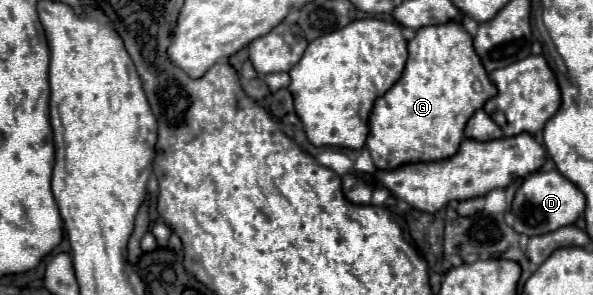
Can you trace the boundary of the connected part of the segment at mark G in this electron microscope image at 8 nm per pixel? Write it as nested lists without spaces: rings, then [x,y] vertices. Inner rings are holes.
[[[448,22],[440,26],[420,28],[408,42],[408,62],[400,80],[374,102],[370,114],[370,134],[366,140],[366,148],[370,150],[376,170],[396,170],[406,164],[452,158],[458,152],[460,142],[464,140],[464,128],[468,120],[492,96],[496,96],[496,86],[488,80],[488,74],[474,52],[472,38],[462,28],[462,24]],[[476,80],[482,80],[482,90],[474,88]]]

